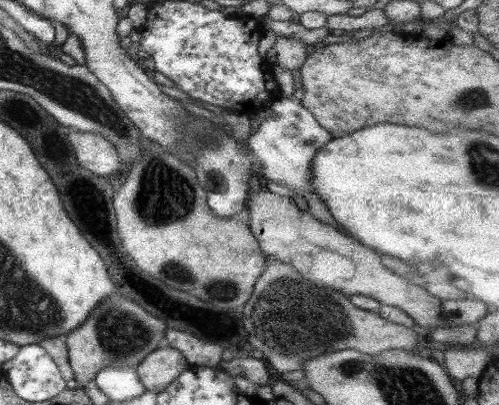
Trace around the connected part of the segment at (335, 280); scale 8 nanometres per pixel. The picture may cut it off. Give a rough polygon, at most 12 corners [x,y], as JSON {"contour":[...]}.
{"contour":[[264,185],[246,223],[265,259],[345,296],[444,324],[441,300]]}

